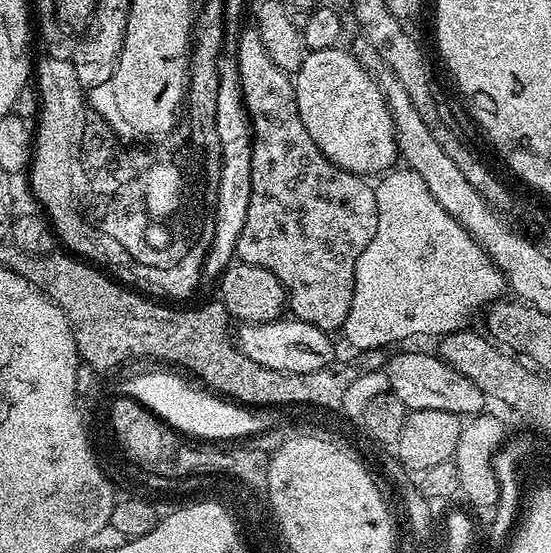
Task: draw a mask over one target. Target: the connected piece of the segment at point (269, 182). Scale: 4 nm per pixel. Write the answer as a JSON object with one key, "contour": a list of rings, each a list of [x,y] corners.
{"contour":[[[245,26],[235,43],[236,70],[240,74],[240,84],[244,94],[244,108],[248,111],[250,120],[252,157],[250,161],[250,205],[246,209],[246,225],[242,225],[242,233],[238,233],[236,259],[241,263],[249,263],[250,265],[258,265],[262,269],[270,269],[270,273],[274,273],[274,277],[278,277],[278,281],[282,281],[286,292],[287,310],[295,318],[301,319],[303,322],[309,322],[310,325],[317,326],[318,329],[327,333],[339,332],[350,313],[350,305],[354,297],[356,262],[358,257],[362,257],[362,249],[366,249],[366,245],[370,245],[370,241],[374,241],[374,229],[378,229],[376,188],[365,176],[351,175],[350,172],[344,171],[338,165],[331,163],[322,153],[322,149],[318,149],[318,145],[314,145],[314,141],[310,137],[310,133],[306,133],[306,125],[302,125],[302,117],[298,113],[298,101],[296,100],[296,88],[293,80],[282,69],[278,69],[278,65],[270,57],[270,53],[266,53],[266,45],[262,45],[262,37],[256,31],[255,26]]]}

